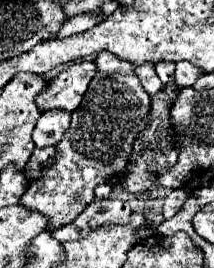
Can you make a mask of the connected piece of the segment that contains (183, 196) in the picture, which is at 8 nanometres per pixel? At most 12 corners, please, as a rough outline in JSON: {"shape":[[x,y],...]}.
{"shape":[[171,190],[163,200],[163,218],[173,214],[187,200],[187,192]]}

